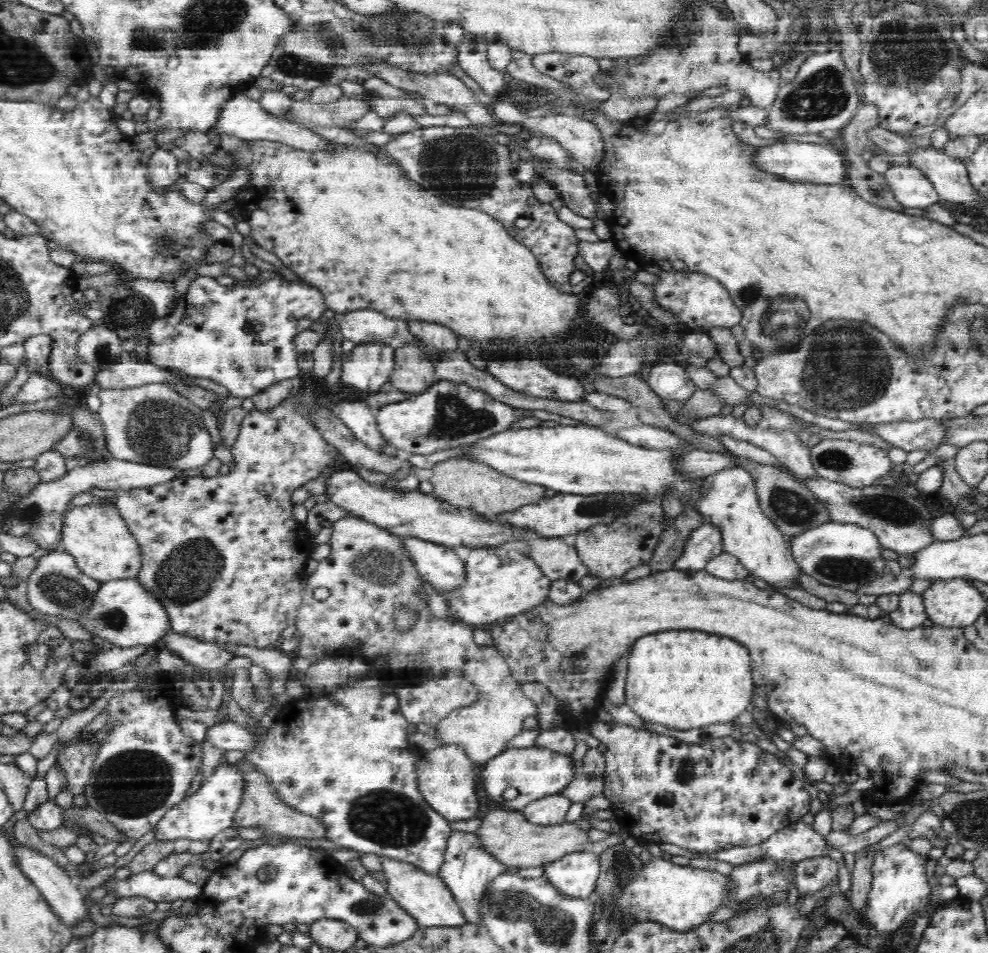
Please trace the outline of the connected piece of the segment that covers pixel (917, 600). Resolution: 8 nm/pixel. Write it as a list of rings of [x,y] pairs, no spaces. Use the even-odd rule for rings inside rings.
[[[916,592],[901,593],[900,608],[890,613],[890,620],[898,626],[906,629],[916,628],[928,620],[929,616],[926,612],[926,603],[924,603],[924,594],[916,594]]]

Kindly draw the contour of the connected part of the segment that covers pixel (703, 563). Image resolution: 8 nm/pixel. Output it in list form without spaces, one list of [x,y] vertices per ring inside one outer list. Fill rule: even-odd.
[[[702,524],[684,544],[680,557],[675,561],[674,572],[705,571],[708,562],[723,552],[721,533],[714,526]]]

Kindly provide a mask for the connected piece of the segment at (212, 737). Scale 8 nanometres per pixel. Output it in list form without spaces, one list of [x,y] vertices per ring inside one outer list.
[[[228,720],[226,723],[207,727],[203,741],[225,751],[241,750],[244,752],[248,750],[248,746],[252,746],[252,735],[244,729],[244,726]]]

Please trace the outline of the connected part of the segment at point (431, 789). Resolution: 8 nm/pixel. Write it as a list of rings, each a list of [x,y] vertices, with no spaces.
[[[454,742],[424,752],[418,764],[419,789],[424,799],[451,822],[477,818],[478,810],[482,808],[482,802],[478,798],[476,765],[478,762],[467,753],[467,747]]]

